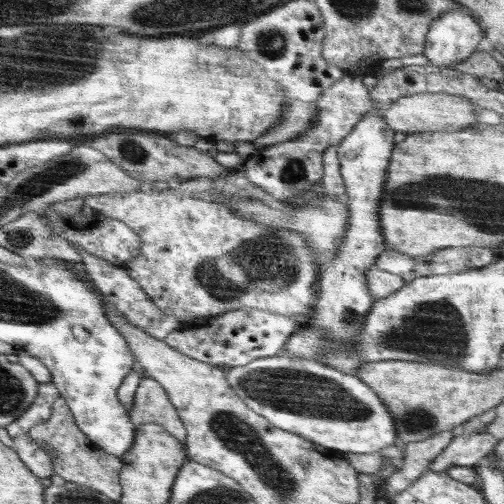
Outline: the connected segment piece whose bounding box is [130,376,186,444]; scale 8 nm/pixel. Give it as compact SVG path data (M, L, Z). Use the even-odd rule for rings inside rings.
M143 376L136 391L130 417L136 426L156 423L177 442L185 442L186 430L176 408L171 404L163 386L155 379Z

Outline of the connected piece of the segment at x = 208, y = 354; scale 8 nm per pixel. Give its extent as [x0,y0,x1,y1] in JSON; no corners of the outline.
[163,310,303,368]

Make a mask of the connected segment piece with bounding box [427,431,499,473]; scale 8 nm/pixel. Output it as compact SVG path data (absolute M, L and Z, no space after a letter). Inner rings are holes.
M482 432L465 436L456 436L455 440L430 461L427 472L445 472L450 466L473 467L482 460L482 457L492 452L499 442L496 436Z

